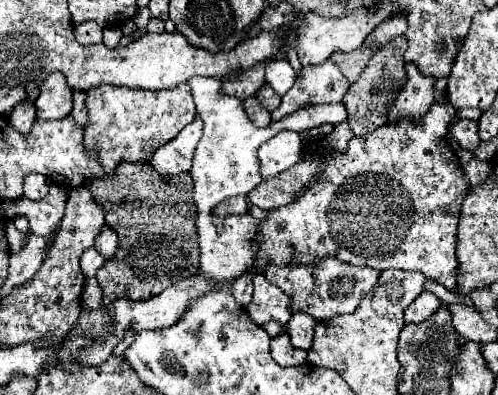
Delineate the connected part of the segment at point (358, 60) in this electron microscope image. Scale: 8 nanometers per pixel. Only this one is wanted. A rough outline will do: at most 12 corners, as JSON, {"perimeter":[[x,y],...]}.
{"perimeter":[[373,50],[351,54],[335,52],[331,59],[343,70],[349,84],[357,80]]}

